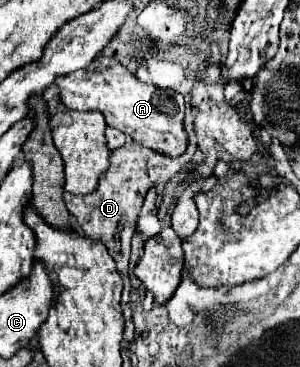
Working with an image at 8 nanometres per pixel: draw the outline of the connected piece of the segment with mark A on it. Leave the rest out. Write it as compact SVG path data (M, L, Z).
M100 55L94 63L90 63L90 67L86 67L86 71L64 75L56 85L60 87L62 103L68 109L84 113L100 111L108 127L120 129L142 147L166 157L180 157L188 147L188 135L184 131L184 97L174 91L142 83L112 57Z

